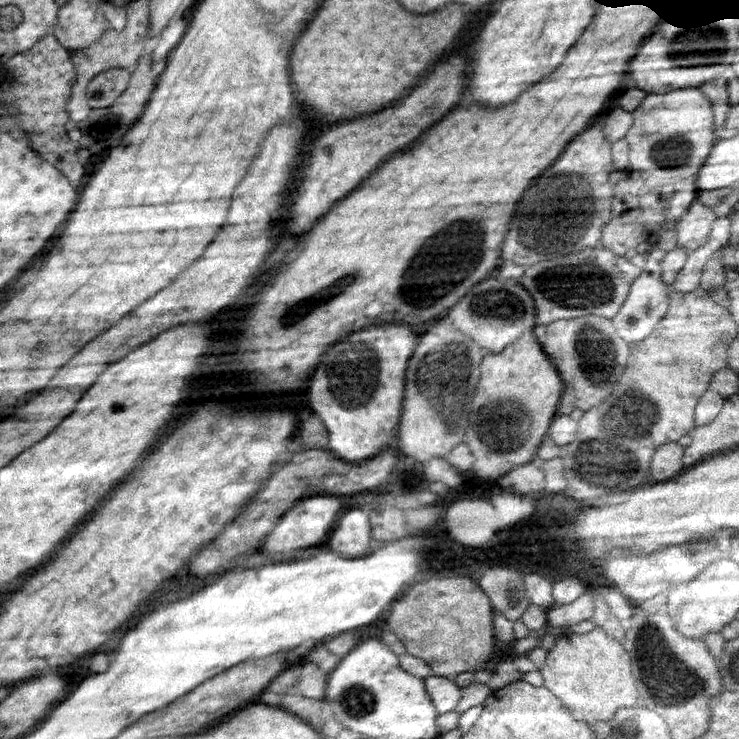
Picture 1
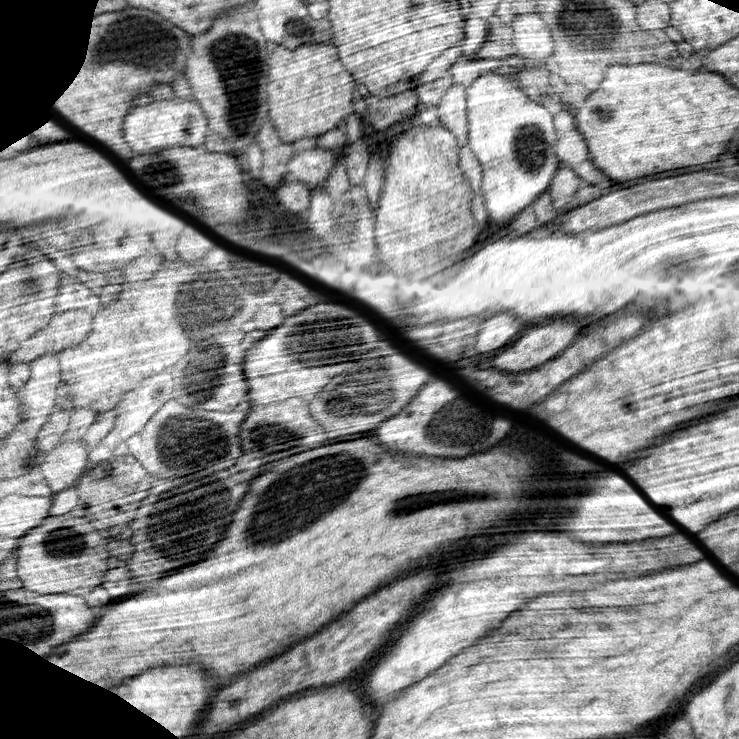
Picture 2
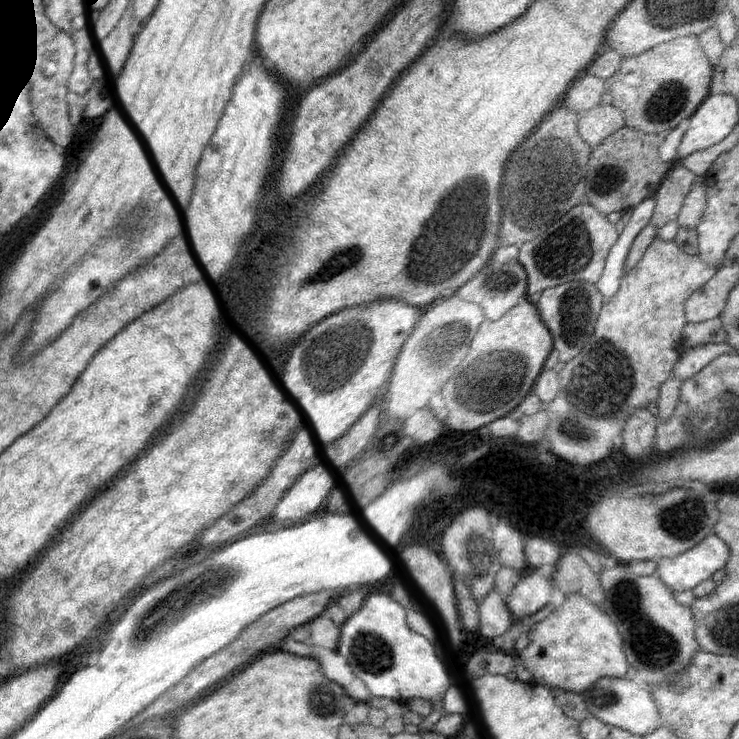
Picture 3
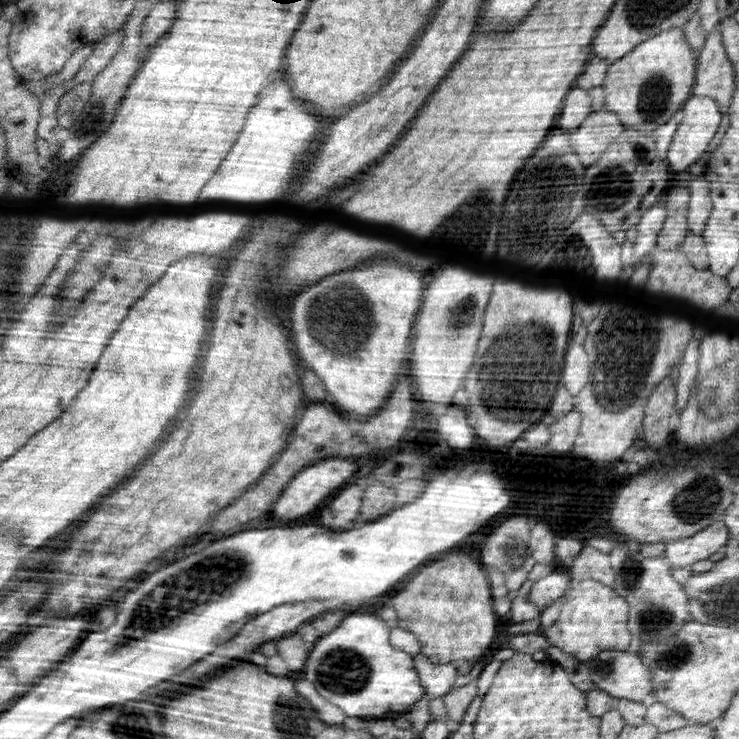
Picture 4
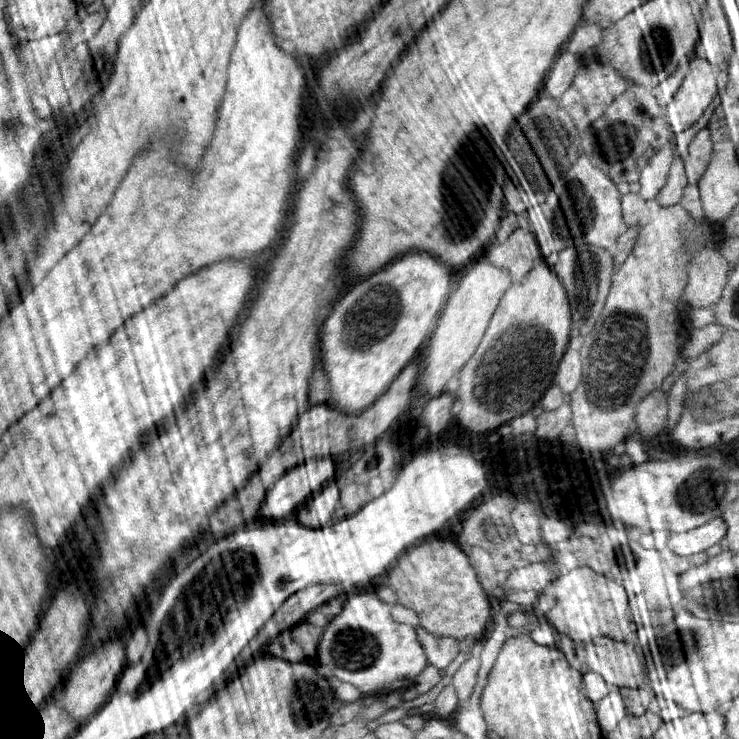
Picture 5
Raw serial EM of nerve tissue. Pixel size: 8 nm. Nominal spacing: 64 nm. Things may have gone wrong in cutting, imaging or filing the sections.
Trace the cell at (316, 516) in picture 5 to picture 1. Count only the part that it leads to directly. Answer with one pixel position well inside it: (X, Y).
(352, 536)

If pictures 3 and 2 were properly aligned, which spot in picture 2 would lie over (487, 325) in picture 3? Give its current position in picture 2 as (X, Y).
(304, 398)

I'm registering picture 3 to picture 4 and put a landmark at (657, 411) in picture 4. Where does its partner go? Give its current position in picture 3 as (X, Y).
(636, 429)

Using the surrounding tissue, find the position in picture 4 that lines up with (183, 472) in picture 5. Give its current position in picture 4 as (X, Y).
(198, 470)

